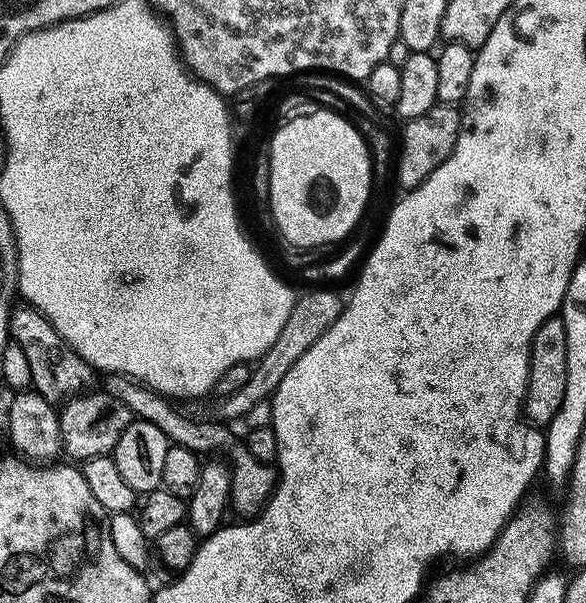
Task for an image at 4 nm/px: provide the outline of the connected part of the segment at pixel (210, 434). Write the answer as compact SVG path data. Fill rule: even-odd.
M106 374L104 380L106 380L105 393L128 404L135 419L156 424L156 428L160 428L160 432L164 432L173 445L188 448L199 456L210 456L213 455L210 454L213 450L222 450L229 444L230 434L226 431L229 429L223 423L203 420L201 417L189 418L174 407L177 405L167 395L159 394L158 391L135 382L133 378L128 378L125 374Z

